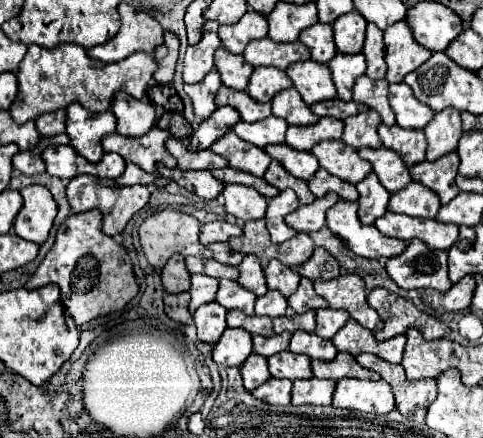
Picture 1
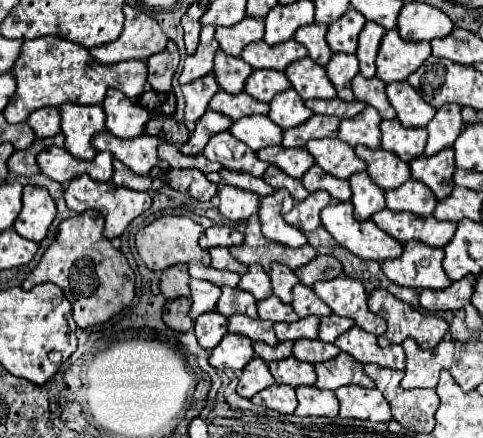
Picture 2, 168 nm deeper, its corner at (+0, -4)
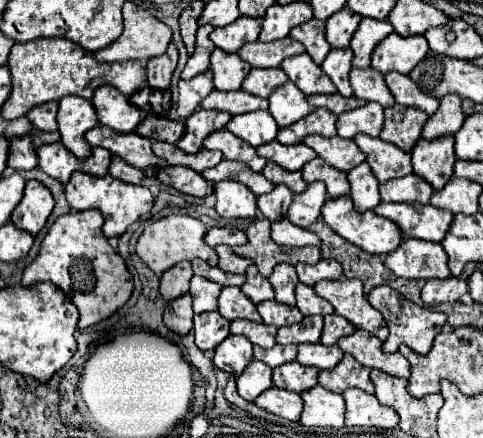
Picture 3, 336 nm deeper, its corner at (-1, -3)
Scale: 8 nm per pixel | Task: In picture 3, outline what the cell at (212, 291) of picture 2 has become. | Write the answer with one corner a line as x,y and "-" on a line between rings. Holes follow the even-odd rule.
194,275
190,281
190,295
194,299
194,313
216,311
220,291
222,291
222,287
218,283

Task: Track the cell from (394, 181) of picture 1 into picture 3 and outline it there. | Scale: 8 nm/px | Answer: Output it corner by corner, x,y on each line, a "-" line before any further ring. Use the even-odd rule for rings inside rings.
356,135
354,141
366,153
366,161
380,183
412,173
410,153
402,151
394,143
388,143
370,135

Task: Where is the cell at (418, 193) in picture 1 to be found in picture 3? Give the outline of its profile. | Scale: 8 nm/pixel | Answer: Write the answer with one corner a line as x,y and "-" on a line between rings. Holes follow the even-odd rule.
414,173
400,177
400,179
390,179
390,181
380,185
382,201
396,201
396,203
418,201
418,203
426,205
430,201
432,193
434,193
432,185
426,179
416,177

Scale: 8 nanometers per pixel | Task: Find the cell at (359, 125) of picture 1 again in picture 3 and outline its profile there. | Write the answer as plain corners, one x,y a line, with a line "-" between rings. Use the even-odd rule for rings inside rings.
366,103
364,107
338,115
338,135
352,139
358,133
378,137
384,127
384,109
378,103

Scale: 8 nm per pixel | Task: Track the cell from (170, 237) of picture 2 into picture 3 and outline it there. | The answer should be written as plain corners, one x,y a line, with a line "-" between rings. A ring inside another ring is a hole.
168,215
160,221
154,221
150,227
144,229
144,233
140,235
140,239
136,243
136,253
156,275
162,275
166,269
174,267
180,261
204,259
210,265
216,265
218,255
212,247
208,247
204,243
204,235
206,235
206,227
202,221
188,217
188,215

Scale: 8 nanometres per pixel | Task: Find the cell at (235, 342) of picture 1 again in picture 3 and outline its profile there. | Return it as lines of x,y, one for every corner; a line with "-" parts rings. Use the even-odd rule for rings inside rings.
228,335
214,355
214,365
220,371
240,375
252,361
252,343
242,335

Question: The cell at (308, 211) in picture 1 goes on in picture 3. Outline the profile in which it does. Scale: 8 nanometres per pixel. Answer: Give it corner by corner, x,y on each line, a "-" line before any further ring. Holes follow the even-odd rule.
316,181
306,187
306,191
296,193
292,205
288,207
288,217
298,227
310,227
318,217
320,209
326,203
326,187
324,183

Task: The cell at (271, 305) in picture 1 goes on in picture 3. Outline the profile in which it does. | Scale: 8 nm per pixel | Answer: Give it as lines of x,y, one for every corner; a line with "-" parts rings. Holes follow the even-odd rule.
264,301
264,303
258,303
256,307
258,307
258,313
262,315
266,325
284,327
284,325
300,323
304,319
296,307
286,307
286,305
276,303
276,301

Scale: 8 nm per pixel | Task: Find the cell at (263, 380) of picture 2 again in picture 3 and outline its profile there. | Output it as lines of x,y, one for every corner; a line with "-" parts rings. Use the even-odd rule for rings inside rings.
252,361
236,381
240,397
254,401
262,391
272,387
272,369
262,361

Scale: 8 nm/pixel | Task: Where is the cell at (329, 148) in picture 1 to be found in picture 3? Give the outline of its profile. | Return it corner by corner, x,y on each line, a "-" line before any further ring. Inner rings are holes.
308,135
304,139
304,145
314,149
316,155
322,157
326,163
330,163
332,167
346,171
346,173
366,159
366,155
358,149
358,145
352,139
344,139
338,135
334,135
334,137

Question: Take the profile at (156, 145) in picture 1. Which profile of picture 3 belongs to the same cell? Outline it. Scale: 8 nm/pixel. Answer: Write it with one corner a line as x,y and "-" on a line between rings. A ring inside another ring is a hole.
96,125
86,133
86,141
92,147
108,149
110,153
122,157
126,163
132,163
132,167
140,167
142,171
146,167
166,167
164,159
152,153
152,141
136,133
118,133
110,127

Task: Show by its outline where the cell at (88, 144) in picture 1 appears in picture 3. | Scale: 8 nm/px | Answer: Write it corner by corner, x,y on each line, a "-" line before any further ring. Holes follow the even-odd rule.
76,95
60,99
58,131
62,135
62,145
78,159
88,159
88,155
92,153
88,141
84,139
84,133
94,125
98,125
98,117
88,99

